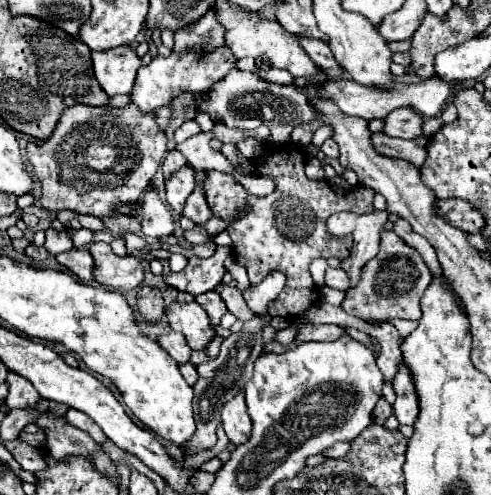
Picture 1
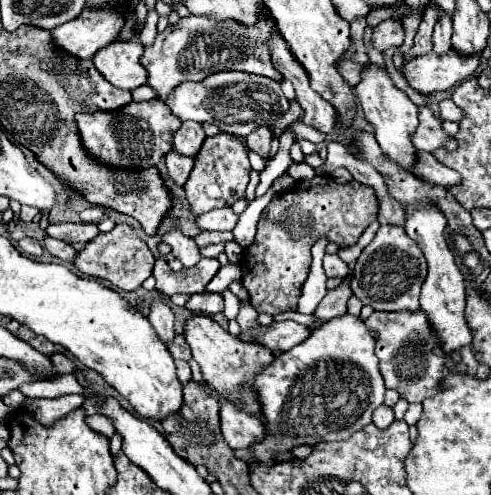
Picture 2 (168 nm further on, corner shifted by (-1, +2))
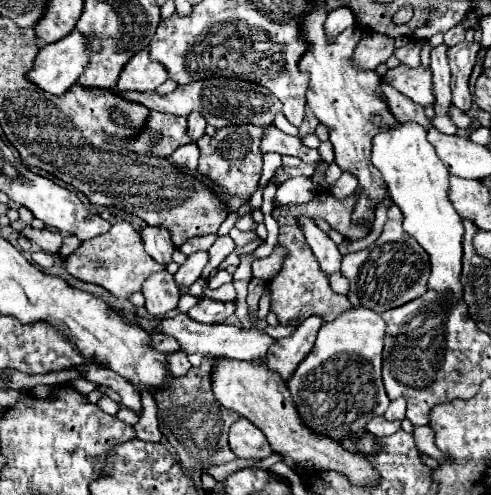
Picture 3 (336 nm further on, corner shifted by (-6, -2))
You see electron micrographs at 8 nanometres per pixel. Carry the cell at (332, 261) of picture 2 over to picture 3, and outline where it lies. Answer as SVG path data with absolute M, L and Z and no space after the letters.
M300 216L300 226L304 230L304 236L308 240L308 246L312 248L312 252L316 254L320 268L326 274L336 274L340 272L340 260L342 254L338 252L338 246L314 224L314 220Z

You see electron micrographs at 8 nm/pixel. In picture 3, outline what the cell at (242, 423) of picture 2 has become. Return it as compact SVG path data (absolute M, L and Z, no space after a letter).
M238 418L230 426L228 442L238 458L266 458L272 454L266 436L246 418Z

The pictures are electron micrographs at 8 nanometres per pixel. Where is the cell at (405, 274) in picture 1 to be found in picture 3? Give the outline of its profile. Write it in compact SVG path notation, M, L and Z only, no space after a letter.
M392 204L392 208L388 210L388 222L384 226L382 236L372 246L360 252L346 254L342 260L342 274L350 280L350 290L360 298L362 306L382 314L386 310L404 306L406 302L412 302L426 292L430 260L424 248L420 248L416 240L404 234L402 212Z

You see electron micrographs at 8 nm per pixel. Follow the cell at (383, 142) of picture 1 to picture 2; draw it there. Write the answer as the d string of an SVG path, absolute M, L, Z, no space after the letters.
M419 152L419 164L415 164L415 172L419 172L423 180L435 186L451 188L459 184L459 172L443 166L433 154L427 154L427 152Z

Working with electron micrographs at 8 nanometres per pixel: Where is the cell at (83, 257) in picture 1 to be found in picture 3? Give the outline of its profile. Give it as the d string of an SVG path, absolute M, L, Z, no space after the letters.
M28 226L28 228L24 228L24 236L48 254L58 254L60 252L60 246L62 246L62 234L60 232L46 230L46 228L44 230L34 230L32 226Z

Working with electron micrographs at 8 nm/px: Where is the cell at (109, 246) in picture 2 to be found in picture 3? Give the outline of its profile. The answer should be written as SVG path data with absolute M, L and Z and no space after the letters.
M126 220L114 224L106 234L100 234L92 240L86 240L66 260L66 270L74 278L104 286L108 292L112 292L118 298L130 298L134 292L140 292L144 280L148 280L148 276L152 276L152 272L158 272L162 268L164 268L162 264L158 264L156 260L152 260L146 254L140 234Z

